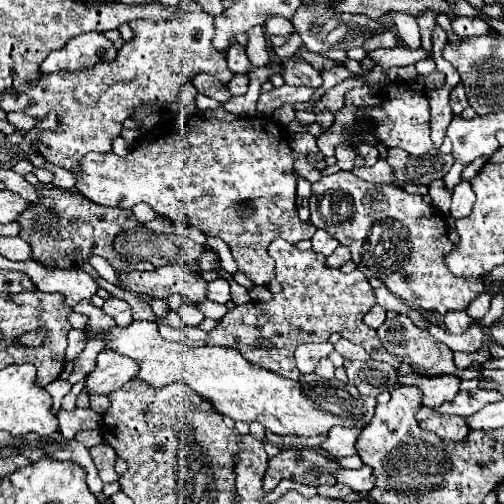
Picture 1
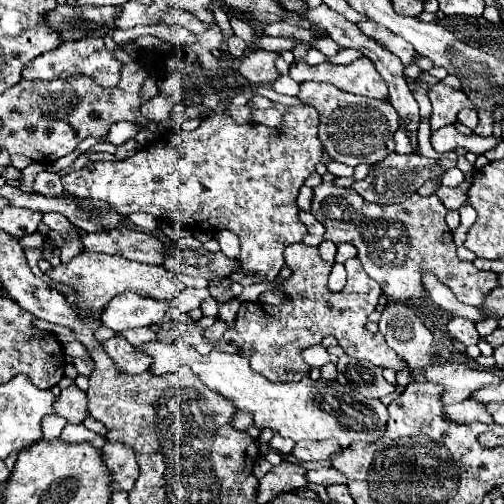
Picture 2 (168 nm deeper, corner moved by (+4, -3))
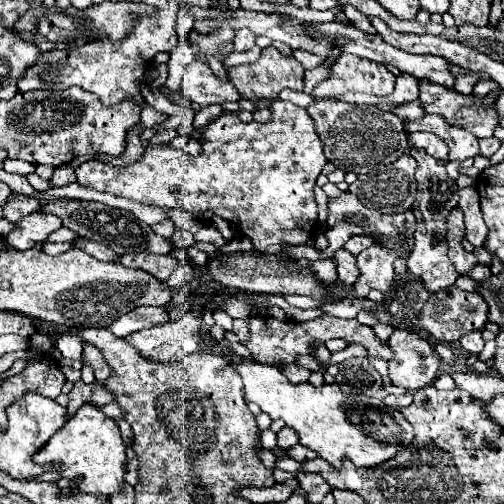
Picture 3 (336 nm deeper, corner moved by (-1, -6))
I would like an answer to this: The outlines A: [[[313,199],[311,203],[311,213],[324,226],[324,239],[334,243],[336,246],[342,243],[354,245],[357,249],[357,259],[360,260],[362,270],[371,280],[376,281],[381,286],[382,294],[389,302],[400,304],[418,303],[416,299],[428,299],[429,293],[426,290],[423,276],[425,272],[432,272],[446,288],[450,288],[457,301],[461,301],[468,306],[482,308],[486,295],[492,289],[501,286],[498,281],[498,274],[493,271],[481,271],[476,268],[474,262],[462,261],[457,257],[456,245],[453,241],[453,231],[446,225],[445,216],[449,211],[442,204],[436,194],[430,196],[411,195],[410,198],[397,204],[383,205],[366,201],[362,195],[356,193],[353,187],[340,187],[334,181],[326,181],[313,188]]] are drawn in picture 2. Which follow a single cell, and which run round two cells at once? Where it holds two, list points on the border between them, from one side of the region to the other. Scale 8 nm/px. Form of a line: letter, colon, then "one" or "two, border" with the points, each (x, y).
A: one

